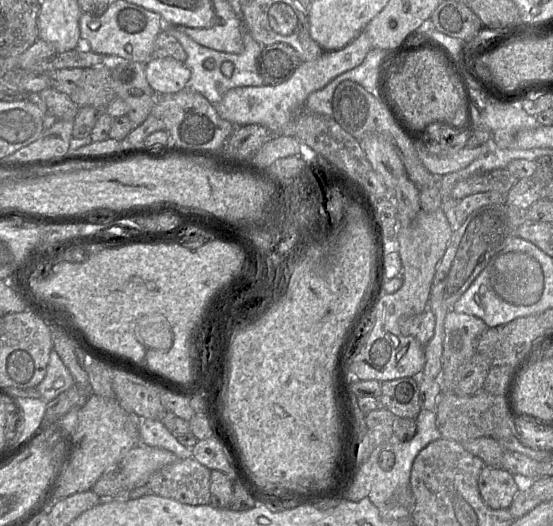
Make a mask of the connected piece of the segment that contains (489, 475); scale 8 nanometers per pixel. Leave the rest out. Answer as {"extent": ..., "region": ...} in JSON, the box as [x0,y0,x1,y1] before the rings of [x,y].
{"extent":[478,465,519,510],"region":[[[484,465],[478,477],[478,489],[485,504],[497,510],[509,508],[519,486],[510,472]]]}

